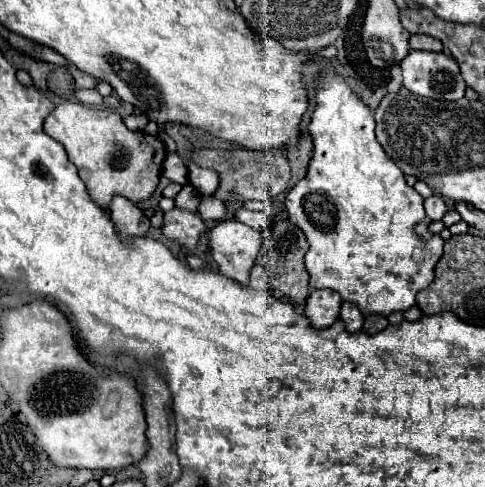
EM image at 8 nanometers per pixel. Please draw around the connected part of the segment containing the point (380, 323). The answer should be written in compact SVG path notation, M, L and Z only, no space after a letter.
M365 315L365 325L363 331L365 333L375 333L375 331L383 331L383 327L387 327L387 319L381 315Z

